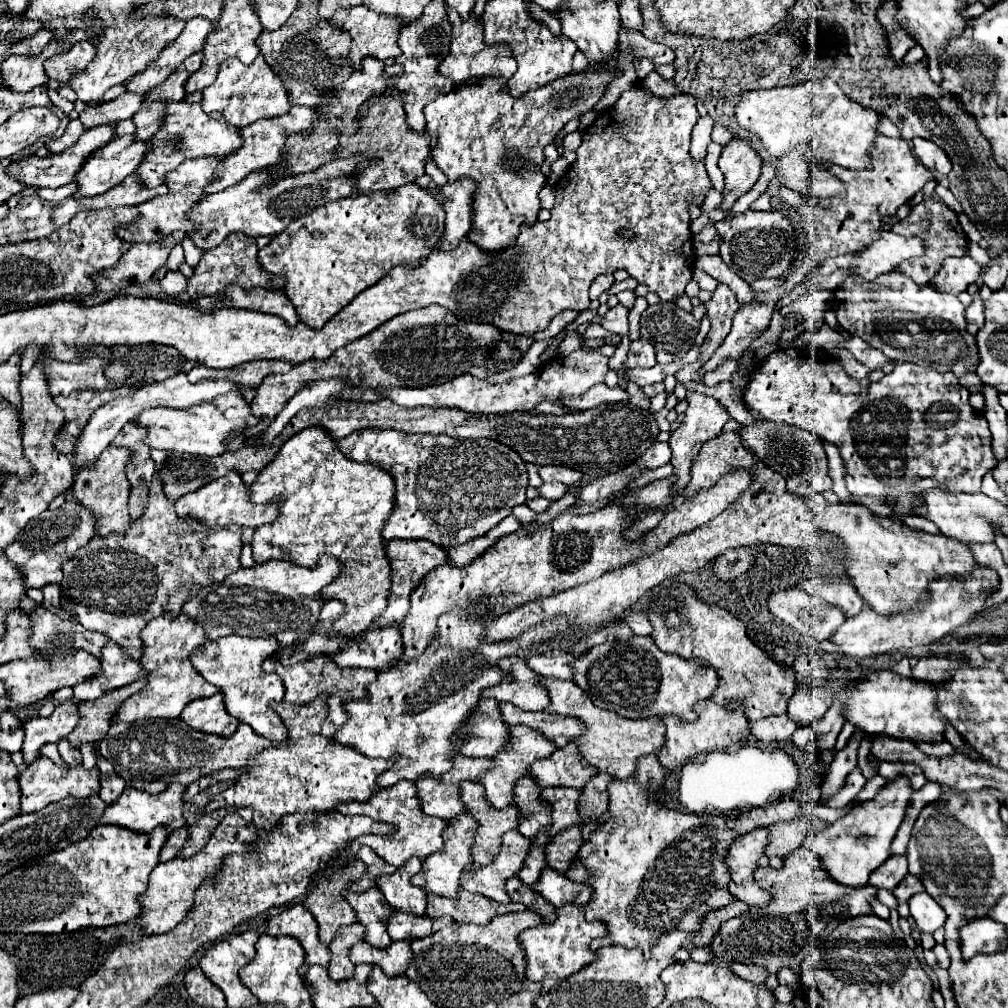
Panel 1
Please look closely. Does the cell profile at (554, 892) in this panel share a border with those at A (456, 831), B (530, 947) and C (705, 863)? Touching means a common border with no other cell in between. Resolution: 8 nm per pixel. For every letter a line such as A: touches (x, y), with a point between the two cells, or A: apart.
A: apart
B: touches (570, 903)
C: touches (591, 893)

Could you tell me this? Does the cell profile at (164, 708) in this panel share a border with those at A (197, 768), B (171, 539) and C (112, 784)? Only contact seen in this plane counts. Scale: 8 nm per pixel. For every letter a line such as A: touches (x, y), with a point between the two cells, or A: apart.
A: touches (146, 720)
B: touches (146, 624)
C: apart

